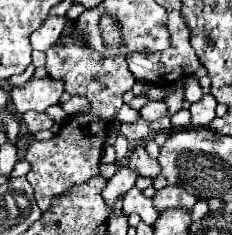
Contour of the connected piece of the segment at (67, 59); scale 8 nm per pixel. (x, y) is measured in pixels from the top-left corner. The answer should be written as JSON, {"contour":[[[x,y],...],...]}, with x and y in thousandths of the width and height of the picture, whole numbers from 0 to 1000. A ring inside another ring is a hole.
{"contour":[[[306,123],[272,174],[246,174],[246,191],[228,191],[203,217],[194,294],[228,336],[280,353],[280,387],[384,421],[392,455],[384,472],[306,489],[272,523],[254,566],[211,600],[185,609],[142,600],[108,643],[108,677],[134,702],[116,770],[142,787],[151,847],[177,898],[194,898],[220,872],[220,855],[254,838],[254,821],[280,821],[297,796],[349,787],[392,753],[427,745],[427,702],[435,702],[427,677],[444,651],[470,540],[478,523],[504,515],[496,489],[530,447],[530,396],[556,387],[582,353],[582,328],[556,302],[539,243],[478,243],[478,251],[435,243],[418,217],[375,209],[358,191],[358,166],[341,157],[341,140],[323,140],[323,123]]]}

